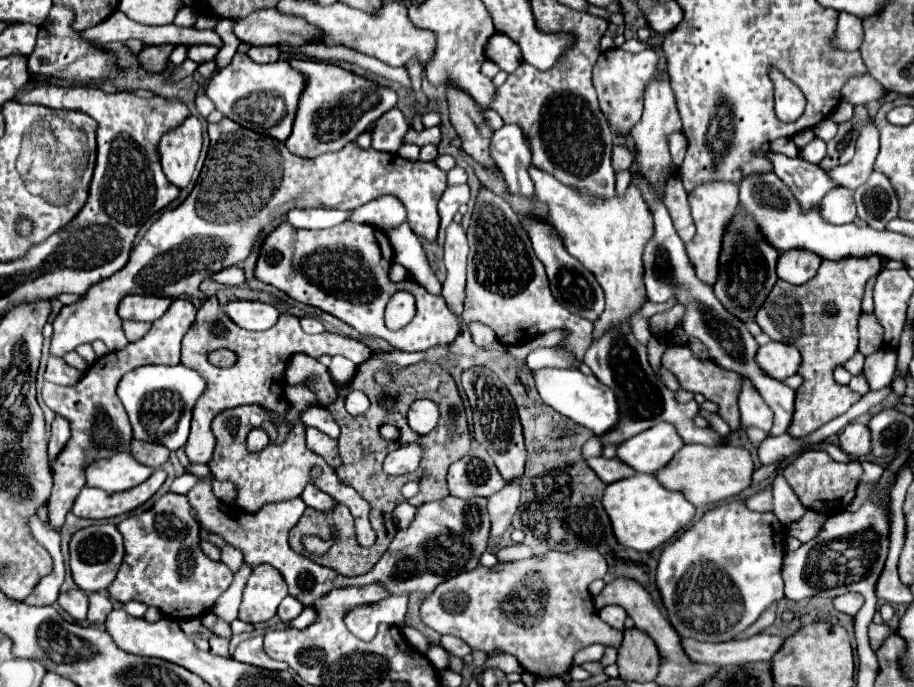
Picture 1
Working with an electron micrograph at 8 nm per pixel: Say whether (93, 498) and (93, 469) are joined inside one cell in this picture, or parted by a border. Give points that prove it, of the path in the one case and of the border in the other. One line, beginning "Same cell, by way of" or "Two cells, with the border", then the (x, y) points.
Two cells, with the border (86, 485), (88, 487), (100, 488), (102, 491), (107, 491), (107, 494), (117, 494), (120, 491), (132, 490), (133, 487)

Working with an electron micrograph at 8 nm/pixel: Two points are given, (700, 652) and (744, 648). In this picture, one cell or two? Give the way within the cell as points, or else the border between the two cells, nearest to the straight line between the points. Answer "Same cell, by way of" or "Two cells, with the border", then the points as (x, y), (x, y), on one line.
Same cell, by way of (722, 648)

